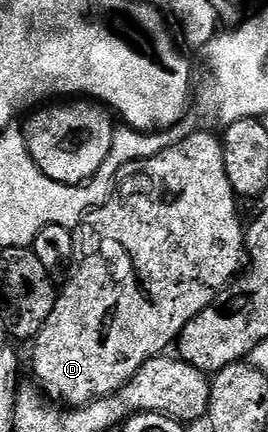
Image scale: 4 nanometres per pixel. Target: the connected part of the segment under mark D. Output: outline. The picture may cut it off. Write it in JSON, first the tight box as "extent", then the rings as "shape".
{"extent":[31,130,248,409],"shape":[[[196,130],[184,135],[183,139],[172,143],[155,156],[147,160],[130,160],[119,171],[117,187],[106,204],[96,208],[86,217],[85,227],[78,237],[77,259],[74,261],[75,273],[67,280],[67,285],[58,289],[53,314],[45,322],[45,326],[33,341],[35,349],[31,352],[31,368],[39,379],[38,387],[46,395],[57,400],[60,405],[68,409],[81,408],[84,404],[90,404],[92,400],[104,400],[106,396],[112,396],[117,390],[121,390],[135,377],[137,370],[145,366],[147,360],[153,360],[156,356],[162,356],[168,351],[167,347],[178,341],[181,330],[201,314],[213,303],[219,293],[244,271],[248,263],[247,234],[245,220],[239,217],[240,201],[235,195],[233,186],[229,182],[229,174],[225,174],[225,158],[223,157],[223,142],[218,135],[211,132]]]}

